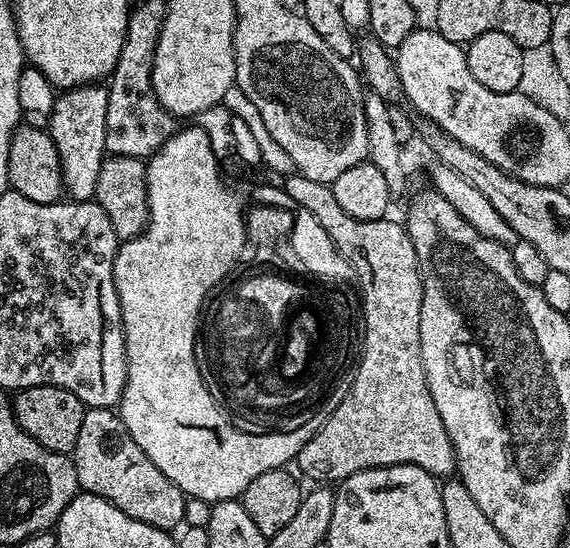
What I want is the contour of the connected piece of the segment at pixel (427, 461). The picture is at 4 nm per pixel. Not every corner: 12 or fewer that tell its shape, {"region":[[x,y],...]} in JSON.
{"region":[[332,187],[283,191],[361,284],[361,358],[296,471],[457,467],[419,350],[404,223],[351,218]]}

